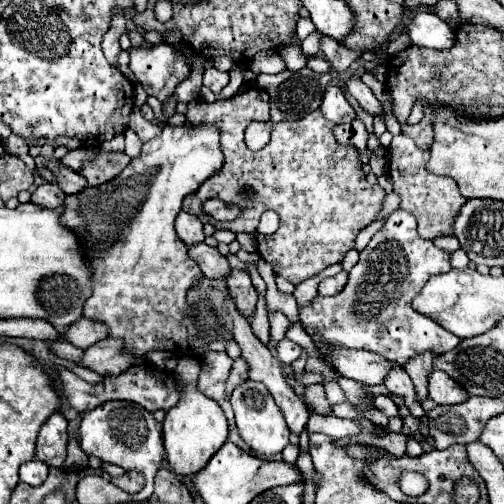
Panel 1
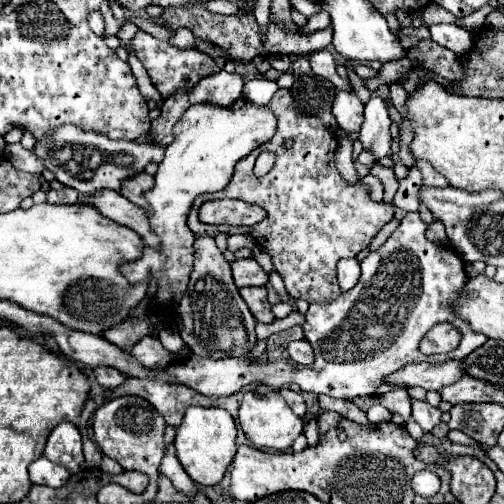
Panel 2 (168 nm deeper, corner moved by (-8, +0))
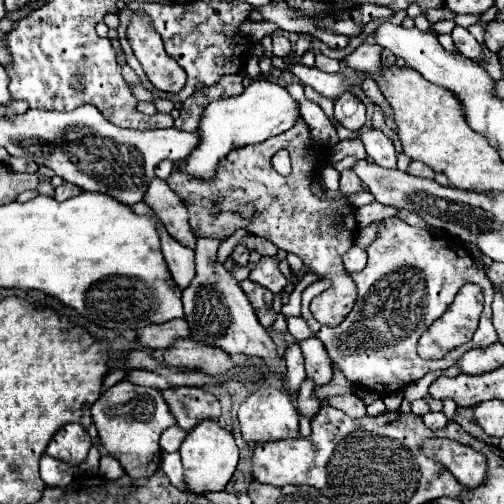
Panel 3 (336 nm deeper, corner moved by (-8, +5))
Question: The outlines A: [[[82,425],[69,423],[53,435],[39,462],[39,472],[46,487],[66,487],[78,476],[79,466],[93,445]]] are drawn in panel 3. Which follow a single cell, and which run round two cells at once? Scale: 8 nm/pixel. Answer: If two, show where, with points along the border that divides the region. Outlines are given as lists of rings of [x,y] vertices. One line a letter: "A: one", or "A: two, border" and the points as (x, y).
A: two, border (45, 454), (61, 460), (76, 466)

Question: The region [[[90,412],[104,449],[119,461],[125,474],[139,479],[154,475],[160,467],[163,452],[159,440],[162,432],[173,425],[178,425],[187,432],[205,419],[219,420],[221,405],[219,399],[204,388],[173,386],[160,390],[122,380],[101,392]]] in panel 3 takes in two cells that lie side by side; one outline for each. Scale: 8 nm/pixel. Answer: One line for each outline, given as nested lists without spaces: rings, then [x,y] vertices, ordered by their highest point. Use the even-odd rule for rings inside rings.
[[[122,380],[101,392],[90,412],[93,425],[98,430],[99,441],[107,453],[119,461],[125,474],[134,479],[154,475],[160,467],[163,454],[159,444],[161,434],[168,427],[177,425],[177,419],[164,400],[162,390]]]
[[[173,386],[162,390],[164,400],[183,431],[191,431],[205,419],[219,420],[221,405],[210,390],[193,386]]]

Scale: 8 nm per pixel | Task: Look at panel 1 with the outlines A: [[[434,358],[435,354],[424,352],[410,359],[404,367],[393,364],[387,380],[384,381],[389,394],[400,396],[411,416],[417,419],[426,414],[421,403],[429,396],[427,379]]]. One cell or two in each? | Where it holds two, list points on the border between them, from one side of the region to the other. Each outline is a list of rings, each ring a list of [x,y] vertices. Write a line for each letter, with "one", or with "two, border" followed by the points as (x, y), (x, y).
A: two, border (404, 367), (403, 369), (414, 386), (416, 396), (421, 402)

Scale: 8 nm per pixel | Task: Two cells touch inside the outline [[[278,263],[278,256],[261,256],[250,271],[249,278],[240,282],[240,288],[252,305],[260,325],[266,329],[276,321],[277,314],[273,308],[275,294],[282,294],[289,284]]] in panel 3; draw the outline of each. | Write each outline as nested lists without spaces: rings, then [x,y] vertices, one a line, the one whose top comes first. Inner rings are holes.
[[[278,256],[262,257],[255,267],[250,271],[249,279],[270,290],[272,294],[282,294],[287,285],[288,279],[280,271]]]
[[[249,278],[240,282],[240,288],[252,305],[260,325],[266,329],[272,327],[277,316],[273,308],[275,294]]]

